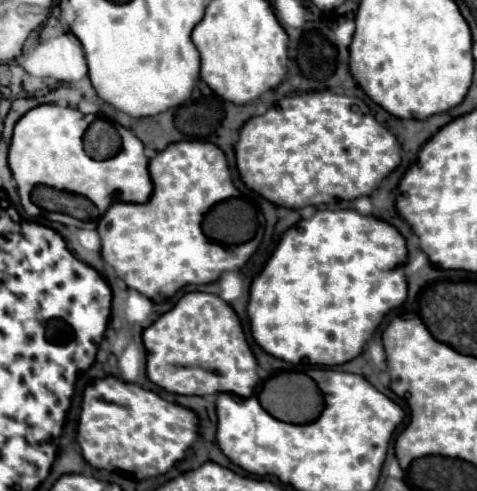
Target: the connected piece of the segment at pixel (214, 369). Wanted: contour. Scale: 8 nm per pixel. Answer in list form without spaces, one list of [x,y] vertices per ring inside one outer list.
[[[186,293],[172,311],[164,313],[142,333],[148,353],[146,375],[168,393],[214,395],[234,393],[250,397],[258,383],[256,359],[246,343],[232,307],[218,295]]]

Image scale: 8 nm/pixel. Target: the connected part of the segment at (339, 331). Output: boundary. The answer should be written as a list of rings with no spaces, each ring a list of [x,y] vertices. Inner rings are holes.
[[[318,209],[310,219],[298,221],[294,227],[290,227],[282,235],[282,239],[278,243],[278,249],[270,255],[270,259],[266,261],[266,265],[262,267],[258,277],[252,281],[250,301],[246,305],[246,313],[248,313],[248,319],[250,319],[250,333],[252,333],[254,341],[262,347],[264,353],[268,353],[272,357],[278,357],[282,361],[294,363],[294,365],[300,363],[300,361],[308,361],[312,365],[332,367],[332,365],[342,365],[346,361],[352,361],[354,357],[360,355],[364,343],[372,337],[372,333],[376,331],[376,327],[384,319],[384,315],[390,309],[404,303],[406,293],[408,293],[408,285],[406,285],[404,275],[396,275],[396,269],[400,269],[404,263],[406,263],[406,241],[392,225],[388,225],[388,223],[384,223],[384,221],[372,217],[372,215],[360,215],[352,209]]]

